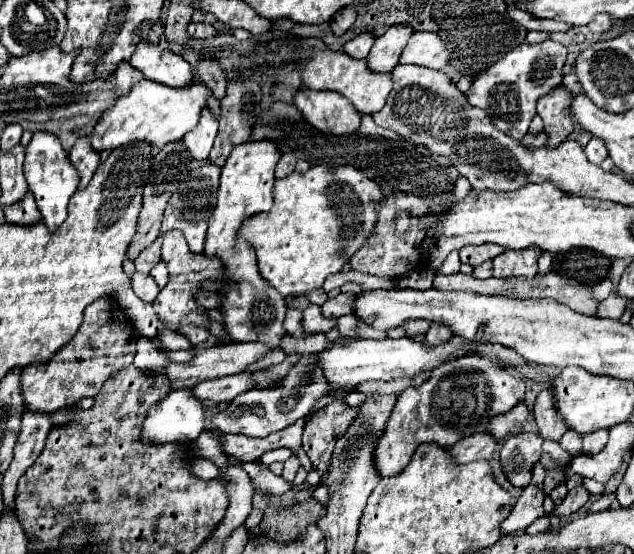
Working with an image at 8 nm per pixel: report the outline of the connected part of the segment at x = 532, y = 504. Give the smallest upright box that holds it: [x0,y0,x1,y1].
[501,464,545,534]

